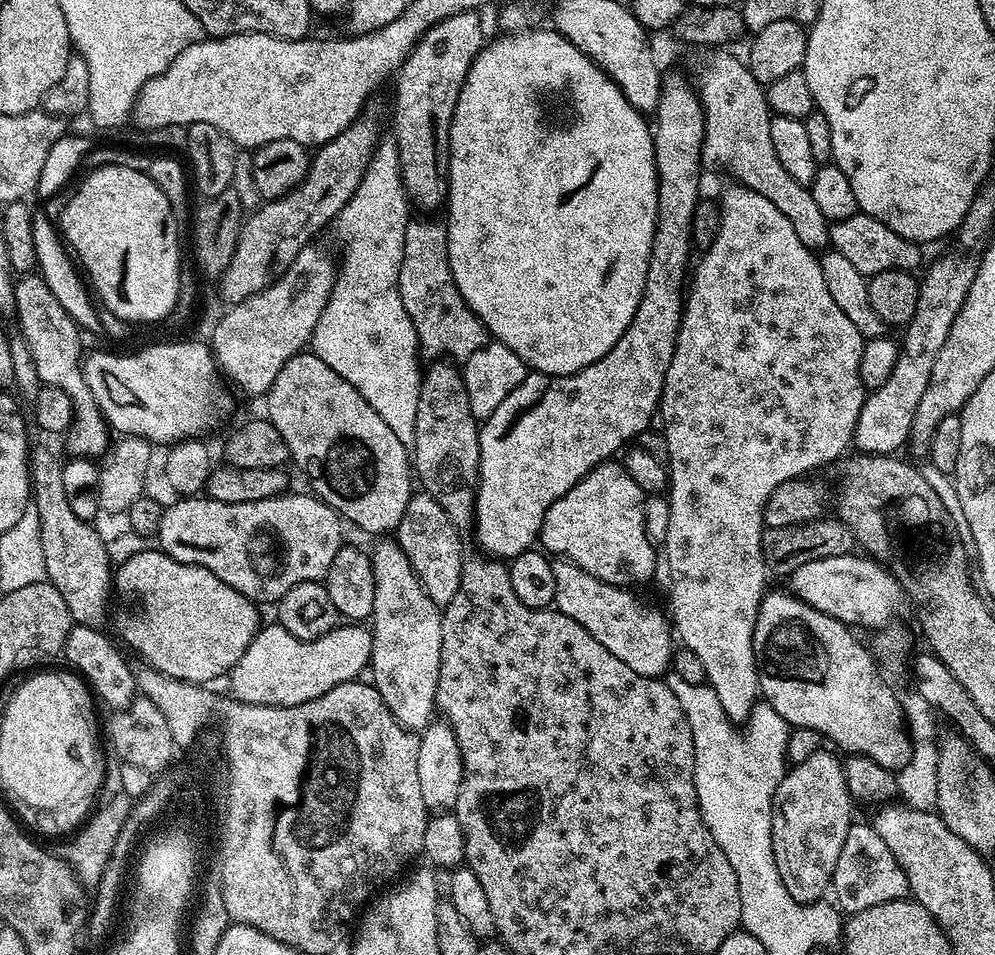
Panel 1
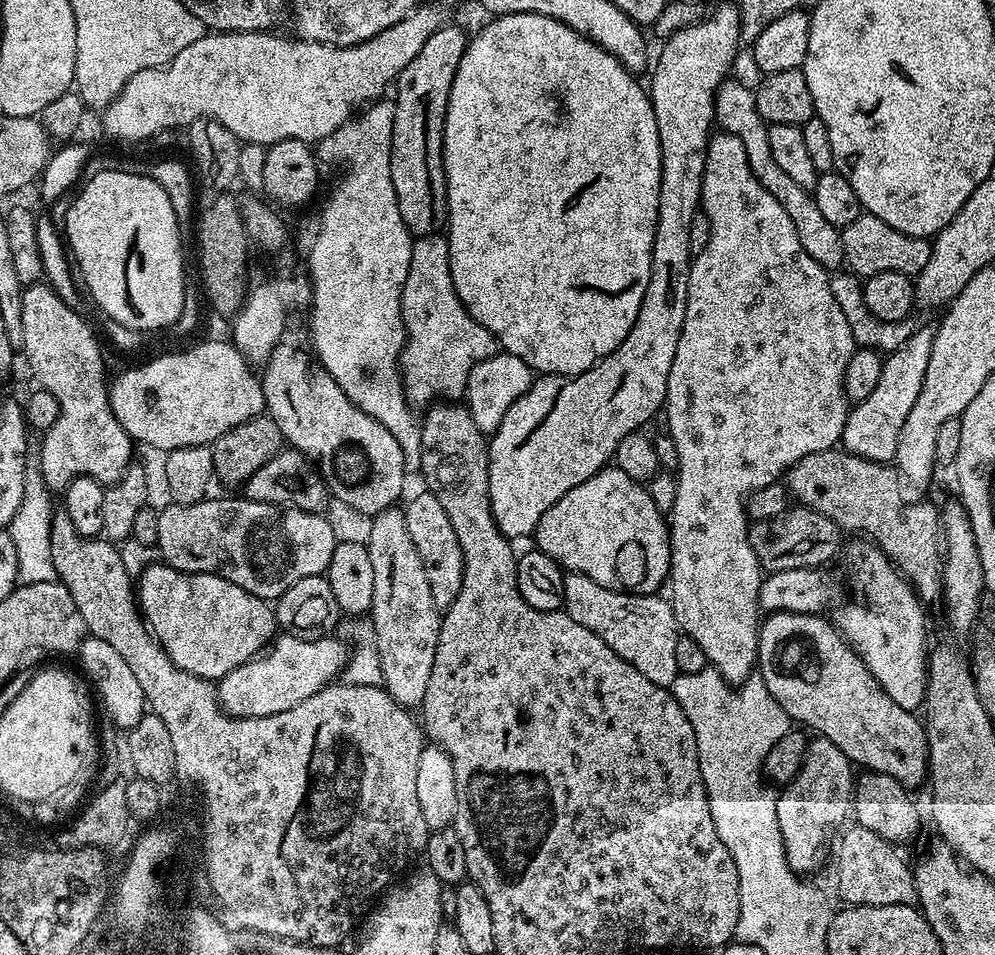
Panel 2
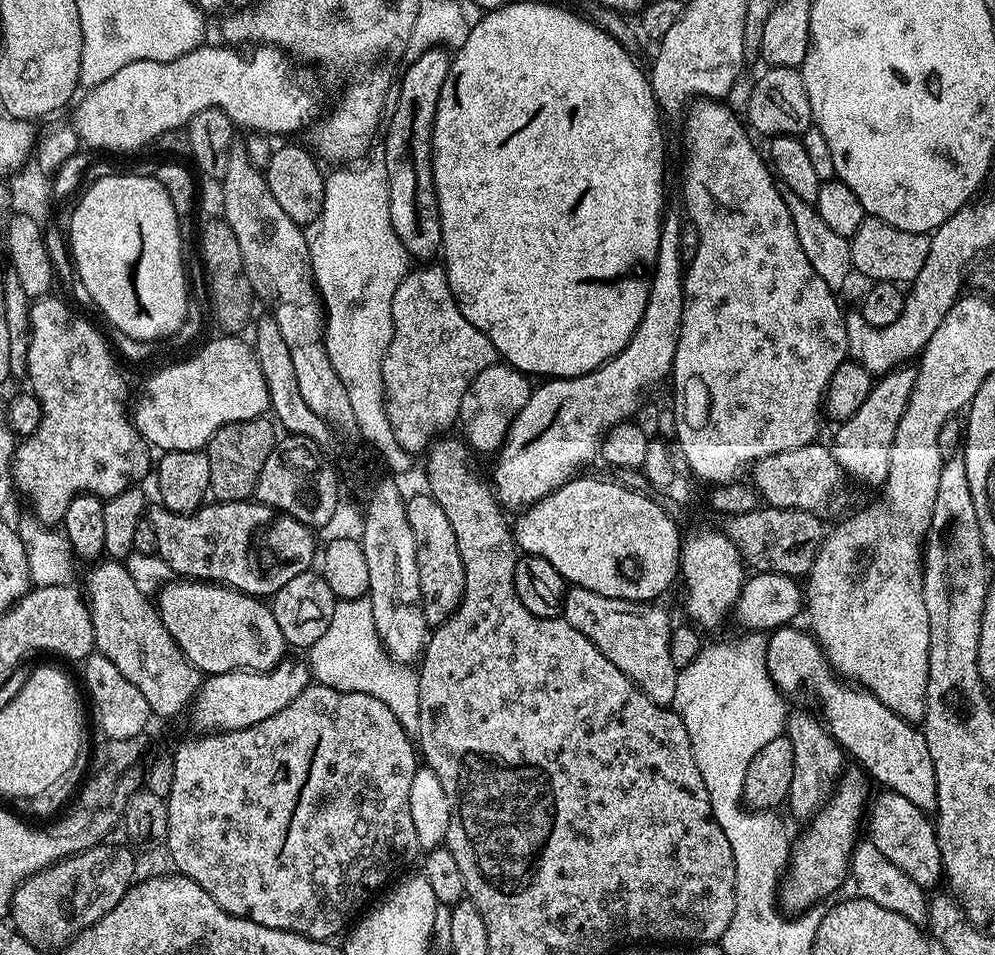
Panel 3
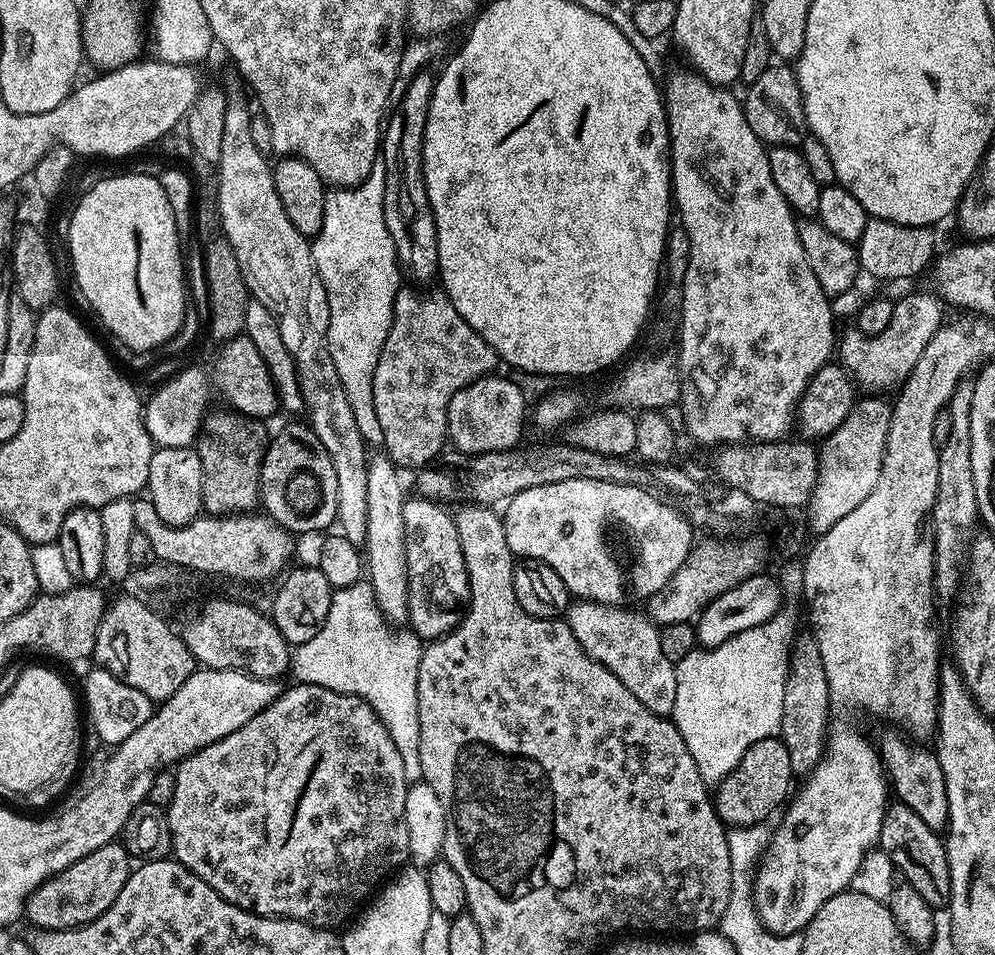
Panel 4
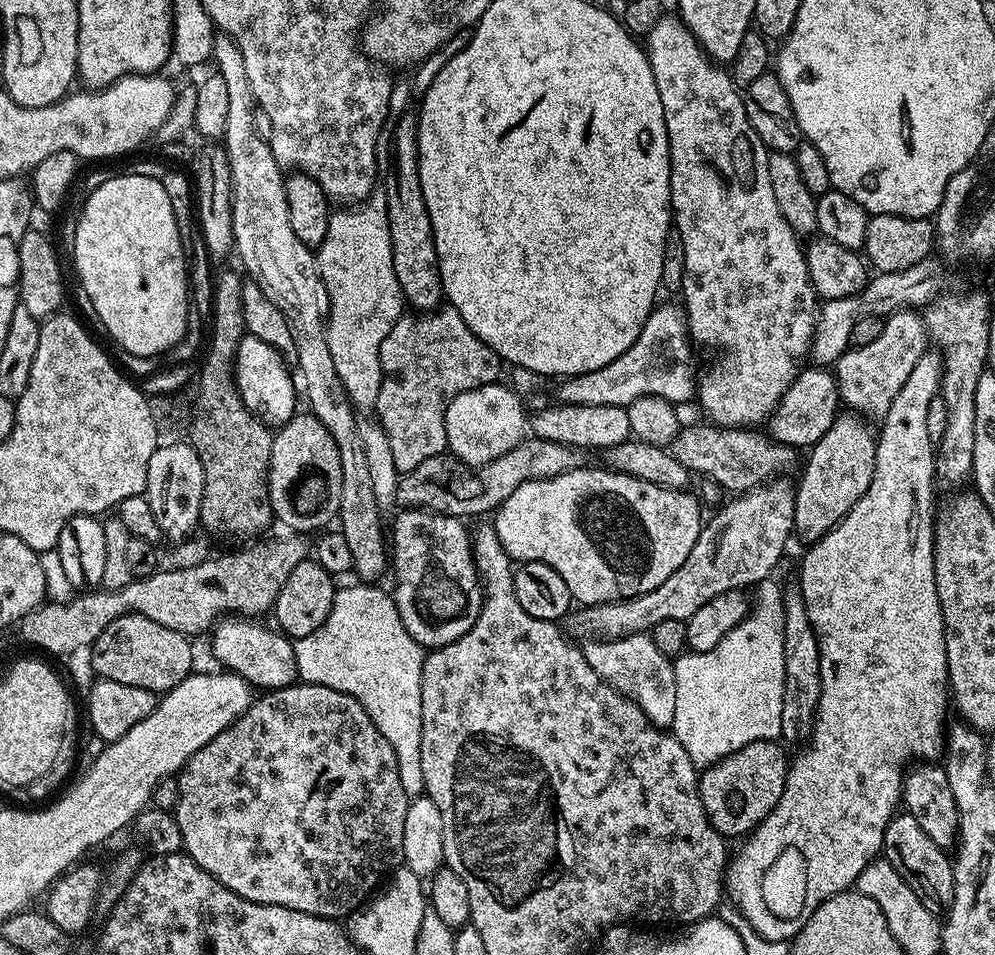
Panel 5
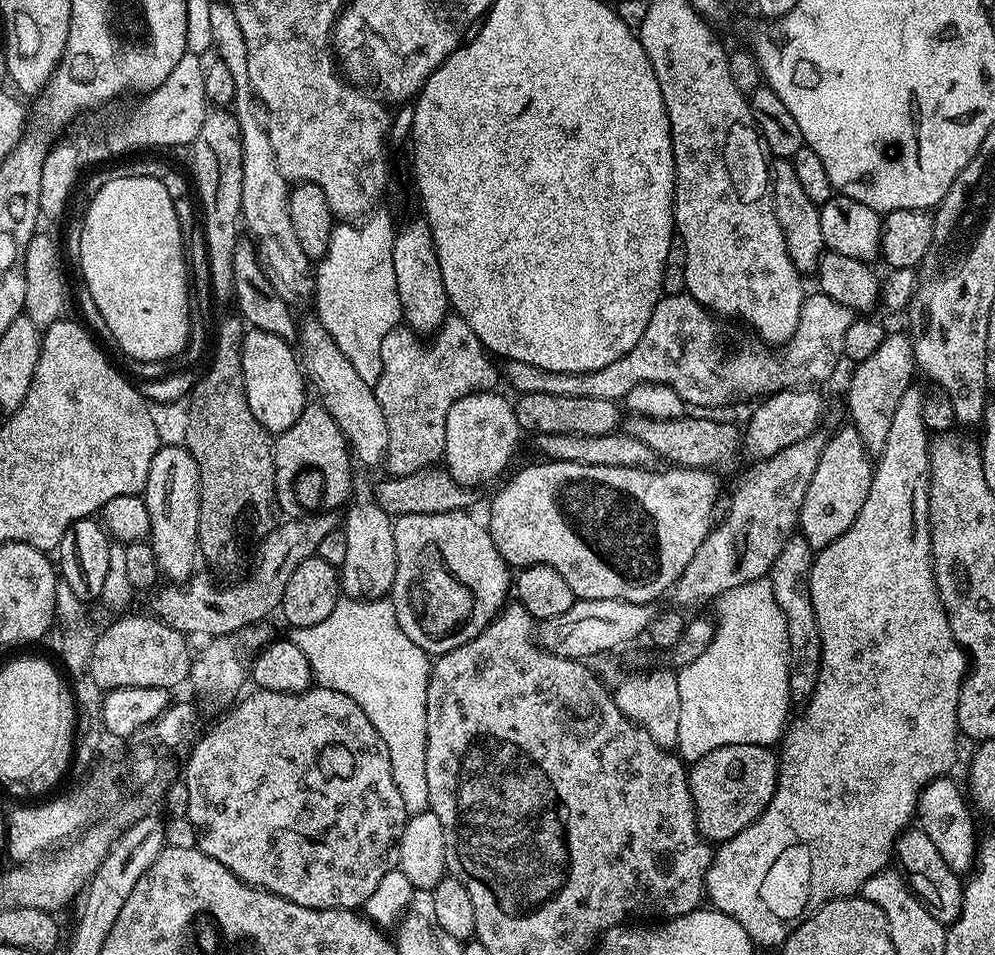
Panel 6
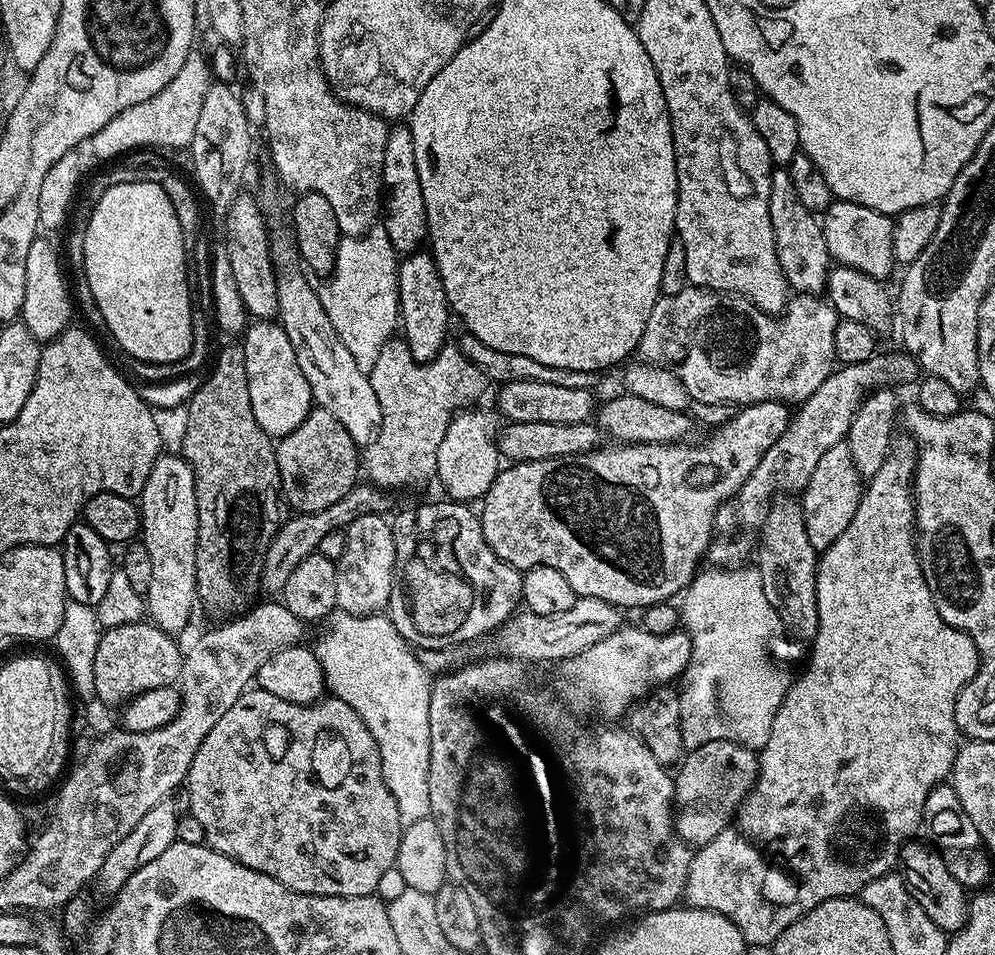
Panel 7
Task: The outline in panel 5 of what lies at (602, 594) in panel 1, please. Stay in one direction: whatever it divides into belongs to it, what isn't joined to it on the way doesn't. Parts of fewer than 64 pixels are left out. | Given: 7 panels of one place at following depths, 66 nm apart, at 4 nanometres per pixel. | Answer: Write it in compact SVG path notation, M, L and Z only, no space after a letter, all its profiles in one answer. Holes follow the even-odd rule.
M633 632L615 638L592 638L582 651L586 662L610 686L614 686L623 696L629 696L637 706L654 722L654 726L671 729L674 722L674 670L673 661L654 646L651 635Z

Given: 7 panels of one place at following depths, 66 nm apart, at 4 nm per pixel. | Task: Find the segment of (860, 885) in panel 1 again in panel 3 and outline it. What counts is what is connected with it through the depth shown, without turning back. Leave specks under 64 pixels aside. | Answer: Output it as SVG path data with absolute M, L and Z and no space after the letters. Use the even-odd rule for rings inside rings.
M867 838L861 839L852 849L842 892L848 898L878 902L878 906L886 906L886 910L894 910L894 914L902 914L902 918L910 918L915 924L923 925L928 918L929 893L920 888L910 874L902 874L902 870L898 870L898 866Z

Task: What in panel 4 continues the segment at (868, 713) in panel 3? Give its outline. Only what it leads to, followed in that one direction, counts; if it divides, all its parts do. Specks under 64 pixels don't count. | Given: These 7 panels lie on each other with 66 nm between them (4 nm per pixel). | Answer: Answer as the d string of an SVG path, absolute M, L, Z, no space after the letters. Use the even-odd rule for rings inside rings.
M899 731L884 732L878 739L878 751L880 759L884 762L884 771L890 781L890 788L893 793L898 795L899 803L910 806L910 810L914 810L918 814L918 818L922 818L922 822L926 822L926 826L930 826L930 830L934 830L940 834L947 829L948 815L950 814L950 806L946 806L946 778L942 778L942 766L938 766L938 758L935 751L931 747L923 748L923 743L913 742L907 735L901 734Z

